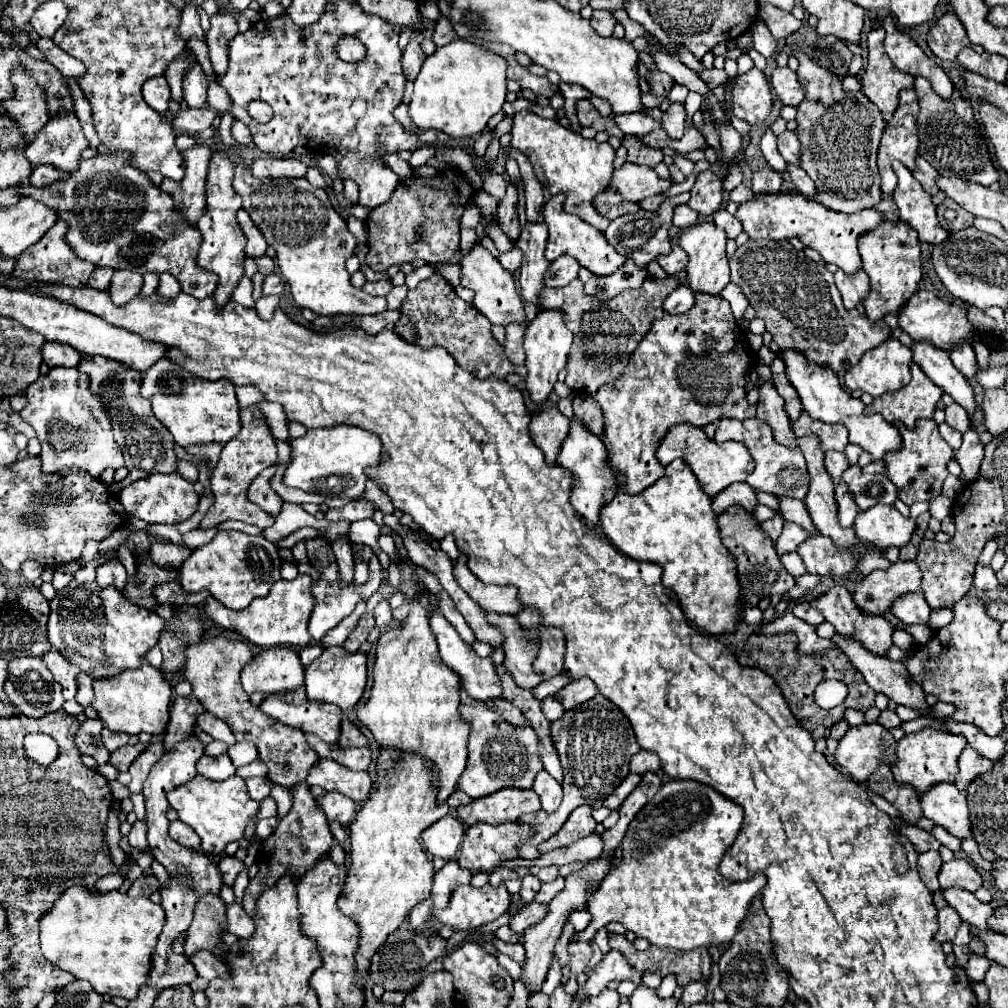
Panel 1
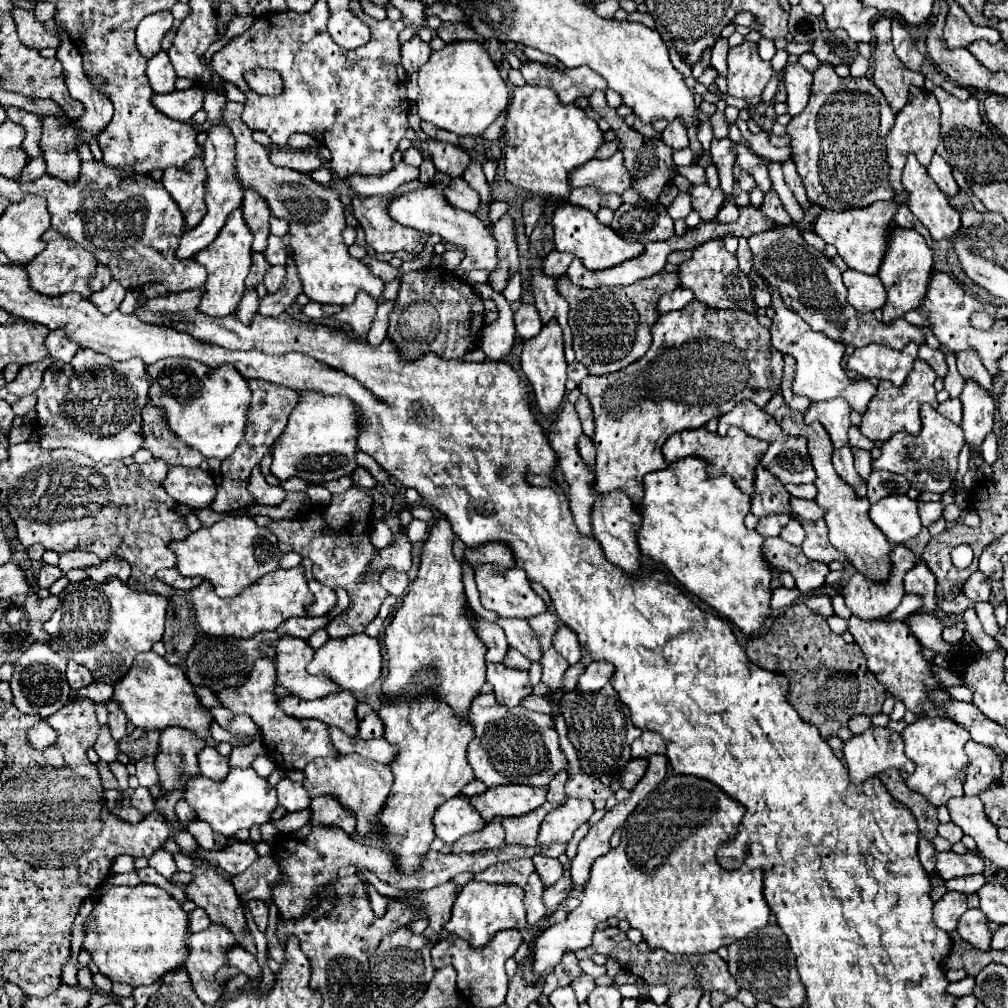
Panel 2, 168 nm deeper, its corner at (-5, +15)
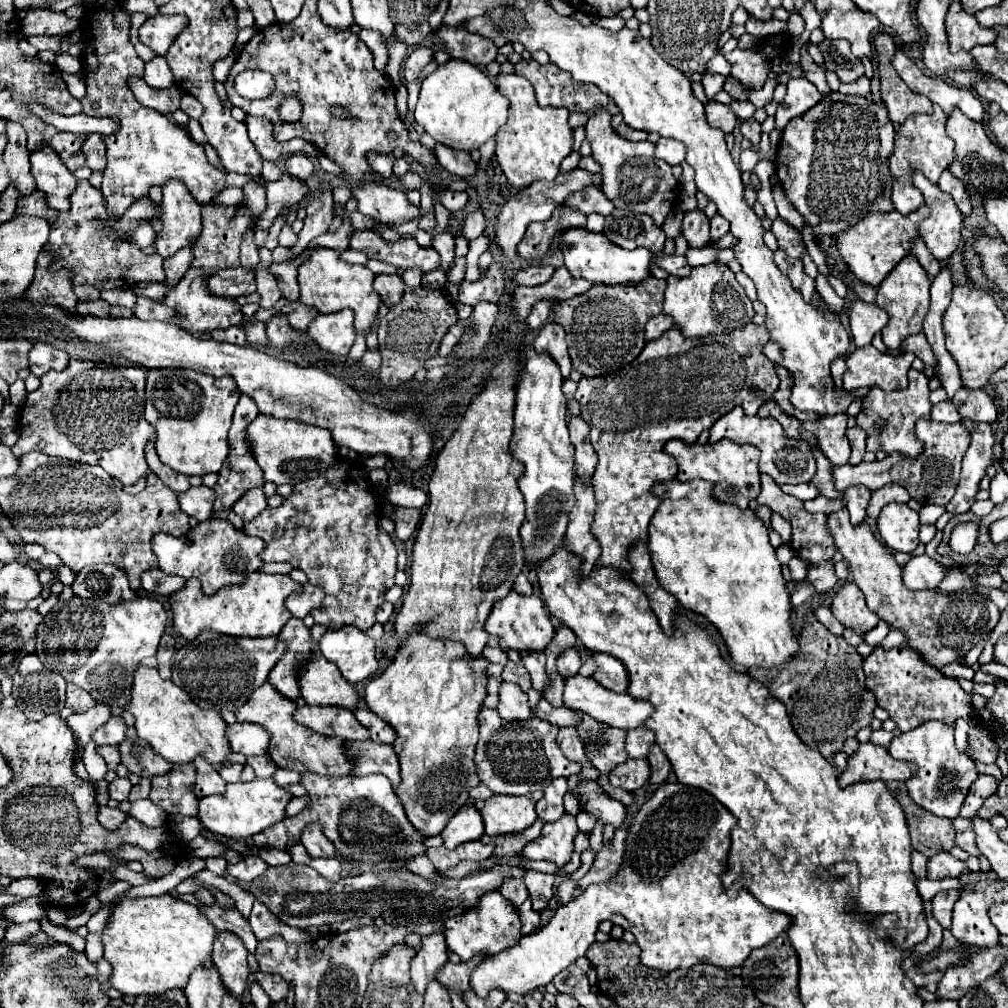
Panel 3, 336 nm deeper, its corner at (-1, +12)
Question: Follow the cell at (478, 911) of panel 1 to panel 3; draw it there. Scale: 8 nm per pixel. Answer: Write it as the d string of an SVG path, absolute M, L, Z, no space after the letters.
M490 891L482 895L478 899L478 905L464 911L462 915L446 917L444 927L446 927L444 933L446 933L448 949L454 951L462 961L468 961L478 953L496 955L504 951L506 947L512 947L514 943L518 943L518 939L522 937L522 921L520 921L516 907L512 905L512 901L502 897L498 891Z

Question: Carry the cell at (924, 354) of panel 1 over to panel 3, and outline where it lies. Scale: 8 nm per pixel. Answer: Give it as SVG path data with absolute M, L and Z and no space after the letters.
M962 419L962 425L970 433L972 443L964 455L964 461L962 461L962 475L960 475L956 495L946 505L946 511L952 515L970 511L970 505L974 503L974 495L978 491L978 483L986 475L986 469L992 465L992 459L994 459L992 425L990 423L976 423L972 419Z

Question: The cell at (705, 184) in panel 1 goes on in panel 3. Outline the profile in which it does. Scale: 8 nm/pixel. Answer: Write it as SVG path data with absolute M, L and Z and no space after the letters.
M694 209L688 211L684 215L684 223L682 223L682 233L688 239L690 247L706 247L706 243L710 243L710 219L702 209Z

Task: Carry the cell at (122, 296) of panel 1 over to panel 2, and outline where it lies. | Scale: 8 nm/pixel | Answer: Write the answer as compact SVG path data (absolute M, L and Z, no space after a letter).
M112 280L108 288L104 288L100 292L94 292L90 296L90 302L96 304L96 308L102 314L110 314L110 312L114 312L120 306L120 302L124 300L124 296L126 296L126 290L116 280Z

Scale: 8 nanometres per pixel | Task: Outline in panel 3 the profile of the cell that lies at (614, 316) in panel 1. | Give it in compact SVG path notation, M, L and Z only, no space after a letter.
M650 275L636 285L594 285L582 295L558 301L552 321L566 329L572 367L584 377L598 377L610 375L634 361L646 345L644 323L652 315L662 313L664 289L666 281Z

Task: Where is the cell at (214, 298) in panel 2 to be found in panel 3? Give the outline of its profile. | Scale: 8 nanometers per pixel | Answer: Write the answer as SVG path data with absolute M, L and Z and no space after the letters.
M190 267L184 273L184 277L178 281L178 285L172 287L164 297L166 305L180 305L176 311L180 313L182 319L178 319L174 323L178 323L180 327L184 327L192 333L200 333L206 329L228 329L232 325L240 325L240 321L242 321L242 311L240 311L240 305L236 303L236 299L218 297L218 295L210 293L208 279L210 279L210 273L204 273L202 269Z

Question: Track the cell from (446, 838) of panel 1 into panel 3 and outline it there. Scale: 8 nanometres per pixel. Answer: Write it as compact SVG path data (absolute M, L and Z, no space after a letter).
M472 805L460 807L450 817L444 831L440 833L446 849L454 849L454 847L458 847L460 843L466 843L466 841L476 841L482 835L484 835L484 823L482 823L482 817L478 815L478 811Z

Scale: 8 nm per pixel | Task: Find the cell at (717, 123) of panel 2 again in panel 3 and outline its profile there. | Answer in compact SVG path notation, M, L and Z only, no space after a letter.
M708 101L706 105L706 117L708 123L716 129L722 129L724 133L732 133L736 127L736 115L732 113L732 109L728 105L716 103L716 101Z

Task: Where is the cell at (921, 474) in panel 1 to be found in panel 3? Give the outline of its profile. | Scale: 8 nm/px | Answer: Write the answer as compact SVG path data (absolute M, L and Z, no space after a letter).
M920 418L915 423L916 436L924 443L924 451L916 459L908 459L900 453L890 453L890 457L872 463L860 463L856 467L842 465L834 467L836 489L844 491L850 485L866 485L870 491L886 485L898 483L906 487L906 491L922 505L946 505L958 485L960 479L960 463L970 445L970 433L962 429L962 423L946 423Z

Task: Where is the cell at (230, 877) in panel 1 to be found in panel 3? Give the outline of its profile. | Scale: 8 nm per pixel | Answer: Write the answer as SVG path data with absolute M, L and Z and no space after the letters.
M248 855L248 857L242 857L238 863L228 863L228 873L232 877L236 877L238 881L250 883L250 879L262 875L262 871L266 871L266 867L268 865L258 855Z

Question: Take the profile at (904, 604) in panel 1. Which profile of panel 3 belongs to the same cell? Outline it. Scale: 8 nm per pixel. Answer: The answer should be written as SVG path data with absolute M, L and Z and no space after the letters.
M928 555L912 557L908 561L908 565L902 567L902 581L912 591L936 589L938 583L944 579L944 575L946 575L944 567L936 559L928 557Z

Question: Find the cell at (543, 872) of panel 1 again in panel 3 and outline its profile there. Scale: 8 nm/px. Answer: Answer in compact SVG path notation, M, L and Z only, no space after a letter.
M528 869L524 875L524 883L532 897L532 907L536 911L546 909L548 901L554 897L554 875Z

